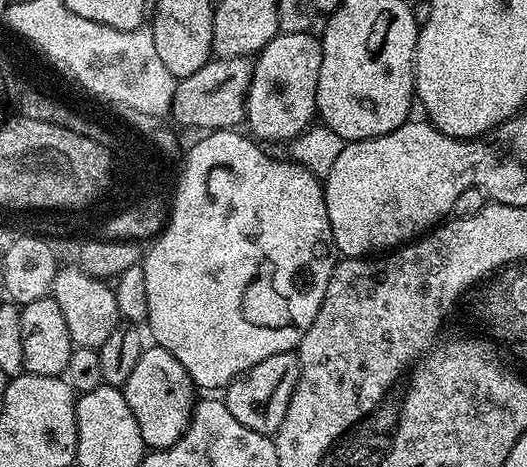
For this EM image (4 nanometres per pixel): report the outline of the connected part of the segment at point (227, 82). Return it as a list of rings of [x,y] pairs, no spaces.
[[[217,58],[209,60],[200,69],[187,78],[181,79],[174,87],[174,98],[168,107],[169,117],[174,117],[182,126],[195,126],[198,132],[232,130],[243,125],[246,116],[246,93],[250,87],[250,77],[254,71],[251,59]]]

